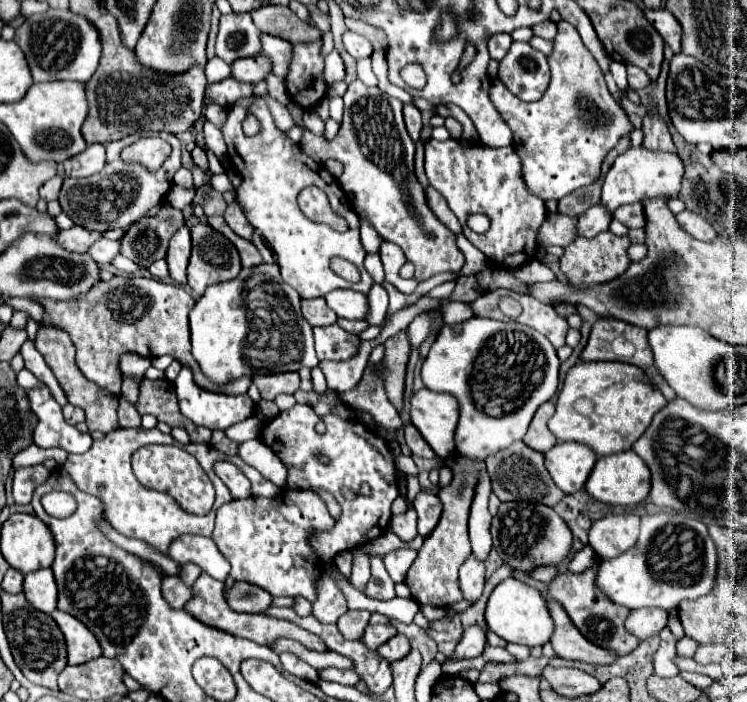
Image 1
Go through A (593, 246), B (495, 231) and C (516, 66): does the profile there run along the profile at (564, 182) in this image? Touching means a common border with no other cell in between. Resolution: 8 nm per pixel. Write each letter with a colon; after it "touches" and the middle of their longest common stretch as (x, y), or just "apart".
A: apart
B: touches (523, 178)
C: touches (516, 95)

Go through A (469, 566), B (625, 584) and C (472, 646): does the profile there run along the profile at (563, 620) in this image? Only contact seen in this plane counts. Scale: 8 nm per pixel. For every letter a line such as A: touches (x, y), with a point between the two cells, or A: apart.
A: apart
B: apart
C: apart

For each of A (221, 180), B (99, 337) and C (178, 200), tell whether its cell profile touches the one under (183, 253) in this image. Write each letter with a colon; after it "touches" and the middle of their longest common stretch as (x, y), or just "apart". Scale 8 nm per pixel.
A: apart
B: touches (177, 284)
C: apart

